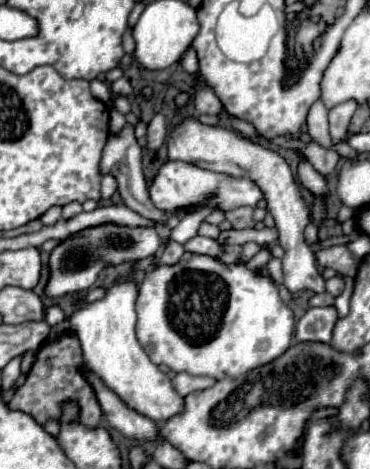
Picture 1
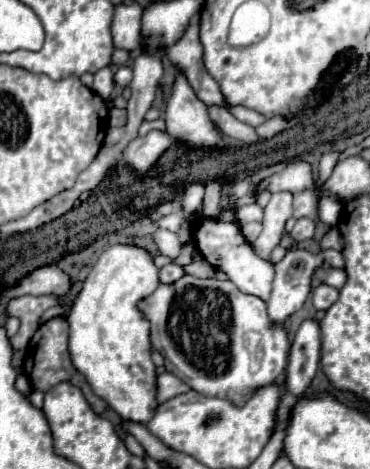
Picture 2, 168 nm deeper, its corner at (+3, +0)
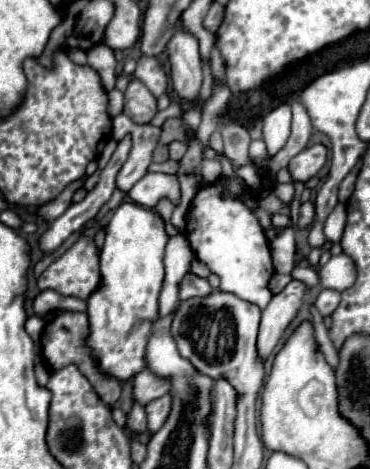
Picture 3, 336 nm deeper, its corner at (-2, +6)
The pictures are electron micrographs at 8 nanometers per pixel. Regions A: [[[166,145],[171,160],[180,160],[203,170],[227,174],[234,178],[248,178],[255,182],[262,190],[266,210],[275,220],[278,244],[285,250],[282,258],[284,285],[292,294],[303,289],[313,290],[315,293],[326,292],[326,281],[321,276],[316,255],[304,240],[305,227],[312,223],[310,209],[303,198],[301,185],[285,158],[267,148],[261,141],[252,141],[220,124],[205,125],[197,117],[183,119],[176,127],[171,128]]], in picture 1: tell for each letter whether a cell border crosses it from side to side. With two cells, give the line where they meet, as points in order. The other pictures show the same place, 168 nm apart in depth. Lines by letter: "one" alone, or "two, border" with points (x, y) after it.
A: one

